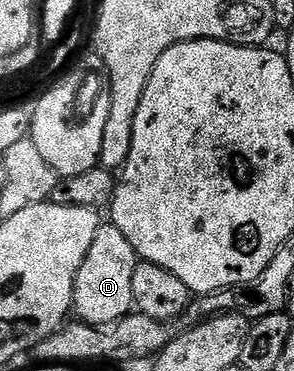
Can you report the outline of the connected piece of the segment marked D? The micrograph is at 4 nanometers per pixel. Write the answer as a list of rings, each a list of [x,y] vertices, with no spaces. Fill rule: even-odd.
[[[103,223],[92,238],[92,246],[88,246],[88,254],[80,262],[80,270],[74,283],[73,315],[81,323],[111,324],[124,316],[131,315],[134,308],[132,298],[132,274],[136,274],[136,266],[140,263],[136,250],[120,230],[112,223]]]

